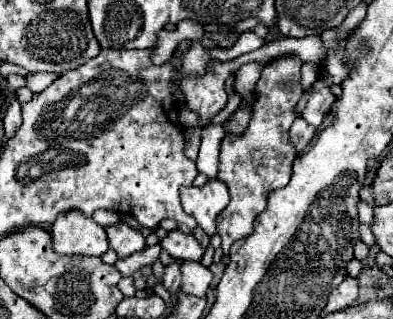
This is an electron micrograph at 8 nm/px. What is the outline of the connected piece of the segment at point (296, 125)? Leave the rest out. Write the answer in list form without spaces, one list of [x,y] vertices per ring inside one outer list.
[[[297,117],[297,119],[293,121],[291,129],[289,129],[289,139],[291,139],[291,143],[293,143],[293,147],[295,147],[297,151],[303,151],[303,149],[311,143],[311,139],[315,137],[315,131],[317,131],[317,129],[315,129],[313,125],[305,123],[303,117]]]

